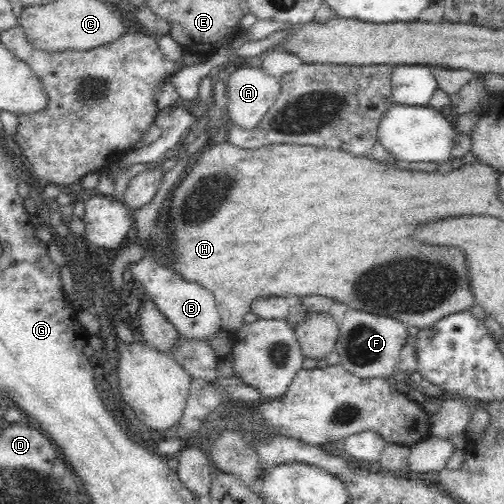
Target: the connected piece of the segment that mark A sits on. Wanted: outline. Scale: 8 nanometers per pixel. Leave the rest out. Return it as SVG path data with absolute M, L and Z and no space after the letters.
M260 67L237 68L227 77L226 99L227 107L224 111L230 118L232 125L252 130L264 118L281 91L281 84L277 76L266 74Z

